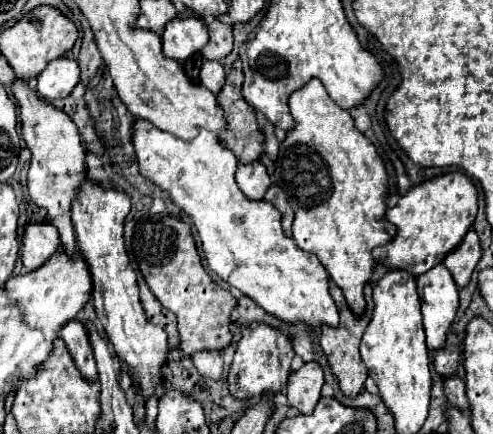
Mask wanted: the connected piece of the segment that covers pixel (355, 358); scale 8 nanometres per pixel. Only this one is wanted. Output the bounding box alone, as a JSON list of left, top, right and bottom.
[321,284,373,398]

